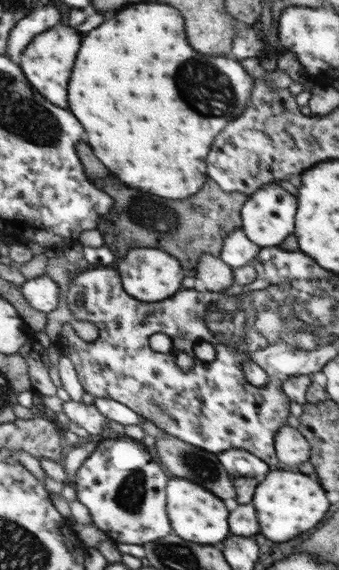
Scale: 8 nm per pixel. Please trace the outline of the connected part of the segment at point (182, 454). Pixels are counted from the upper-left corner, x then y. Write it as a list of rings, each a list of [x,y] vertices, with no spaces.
[[[170,434],[156,439],[154,450],[173,477],[186,477],[196,483],[204,483],[222,499],[236,497],[234,483],[220,463],[219,454],[204,451],[203,448],[185,443]]]

